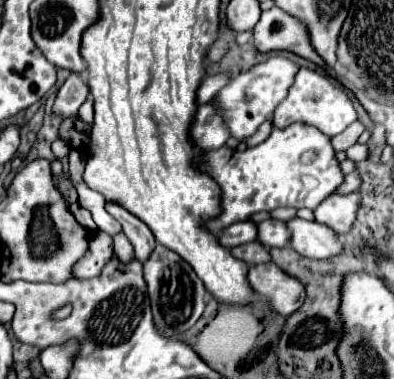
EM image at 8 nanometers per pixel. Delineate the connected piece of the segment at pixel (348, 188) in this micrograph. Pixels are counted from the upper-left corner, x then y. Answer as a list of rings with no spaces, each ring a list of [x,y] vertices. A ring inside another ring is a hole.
[[[352,171],[350,175],[346,175],[344,183],[338,187],[334,194],[344,195],[344,193],[352,193],[352,191],[356,191],[356,187],[358,187],[358,185],[360,185],[358,173],[356,173],[356,171]]]

